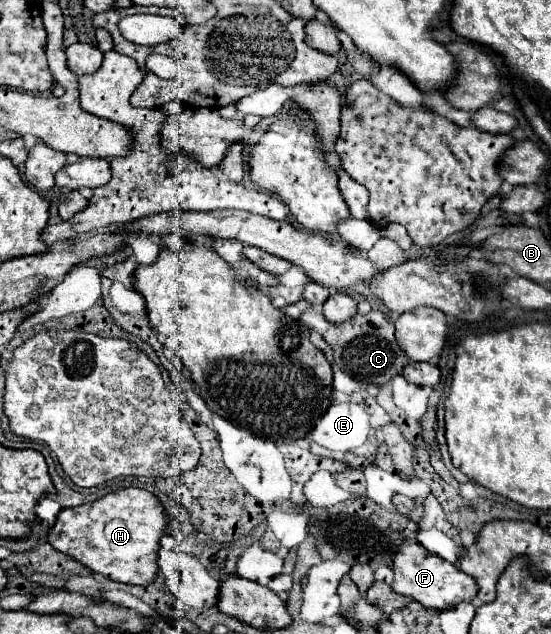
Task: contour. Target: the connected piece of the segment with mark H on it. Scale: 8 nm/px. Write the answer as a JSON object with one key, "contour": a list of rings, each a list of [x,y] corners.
{"contour":[[[127,487],[85,505],[61,509],[55,525],[49,529],[49,541],[55,549],[75,557],[95,573],[121,583],[147,585],[155,579],[159,539],[167,525],[169,521],[155,495]]]}

